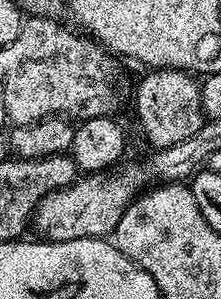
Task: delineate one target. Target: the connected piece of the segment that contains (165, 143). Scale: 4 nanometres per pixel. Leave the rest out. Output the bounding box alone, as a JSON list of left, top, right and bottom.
[135,69,205,149]

